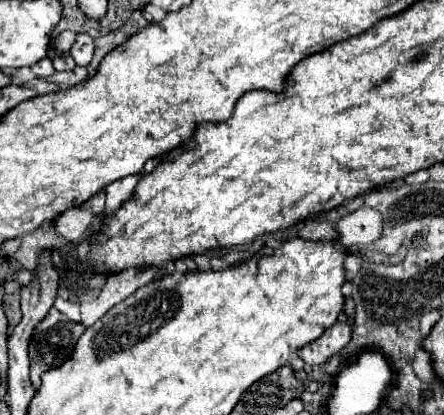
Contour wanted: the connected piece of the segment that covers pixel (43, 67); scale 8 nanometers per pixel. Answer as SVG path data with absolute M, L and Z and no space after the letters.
M44 57L44 59L40 59L36 65L32 65L30 67L32 71L34 71L34 75L38 75L38 77L50 77L50 75L54 75L56 73L56 69L52 67L52 61L48 59L48 57Z

